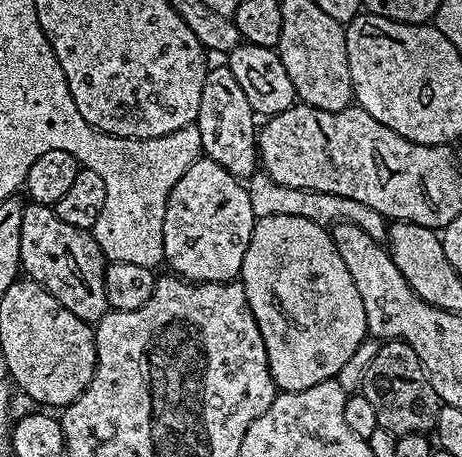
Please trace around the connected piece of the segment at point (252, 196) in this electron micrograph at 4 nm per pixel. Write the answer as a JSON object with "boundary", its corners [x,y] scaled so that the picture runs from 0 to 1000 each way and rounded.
{"boundary":[[[554,379],[537,396],[535,418],[552,477],[569,479],[580,473],[658,475],[677,488],[699,492],[721,490],[725,484],[760,488],[788,501],[807,523],[825,525],[840,505],[840,484],[814,457],[797,457],[797,449],[779,449],[779,440],[762,440],[753,431],[727,431],[719,422],[690,418],[652,418],[617,409],[589,396],[574,379]]]}

